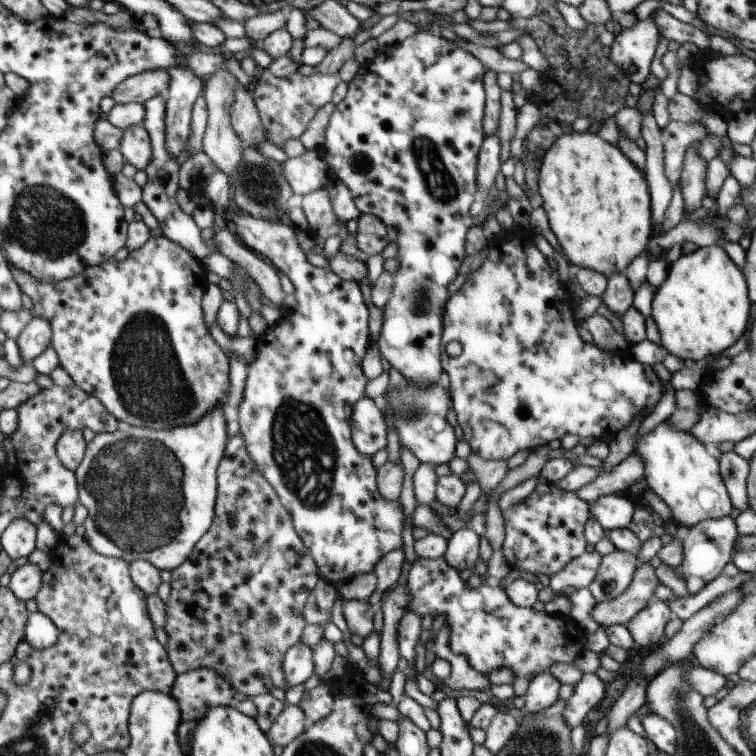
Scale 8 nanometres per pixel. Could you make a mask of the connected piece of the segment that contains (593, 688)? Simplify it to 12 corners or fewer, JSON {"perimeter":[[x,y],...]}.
{"perimeter":[[584,673],[566,701],[562,718],[571,729],[599,706],[605,683]]}

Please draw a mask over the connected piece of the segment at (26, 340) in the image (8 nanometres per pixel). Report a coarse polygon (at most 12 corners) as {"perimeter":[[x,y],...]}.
{"perimeter":[[33,317],[16,339],[23,365],[51,345],[50,322]]}

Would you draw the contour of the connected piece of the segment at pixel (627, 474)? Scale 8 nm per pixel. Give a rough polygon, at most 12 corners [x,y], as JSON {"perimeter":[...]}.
{"perimeter":[[634,452],[599,472],[575,492],[592,504],[604,495],[625,494],[644,479],[644,462]]}

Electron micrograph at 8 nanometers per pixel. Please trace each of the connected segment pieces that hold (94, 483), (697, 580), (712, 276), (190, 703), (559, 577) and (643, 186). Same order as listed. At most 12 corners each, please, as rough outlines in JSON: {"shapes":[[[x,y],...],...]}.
{"shapes":[[[223,406],[96,433],[75,470],[101,555],[176,570],[208,532]],[[730,516],[681,535],[688,596],[723,574],[738,540]],[[720,245],[669,265],[651,316],[683,362],[734,345],[745,276]],[[212,668],[177,675],[182,721],[228,707],[236,690]],[[587,551],[549,576],[556,594],[566,588],[588,588],[602,555]],[[571,131],[538,190],[577,268],[625,274],[651,196],[616,144]]]}

